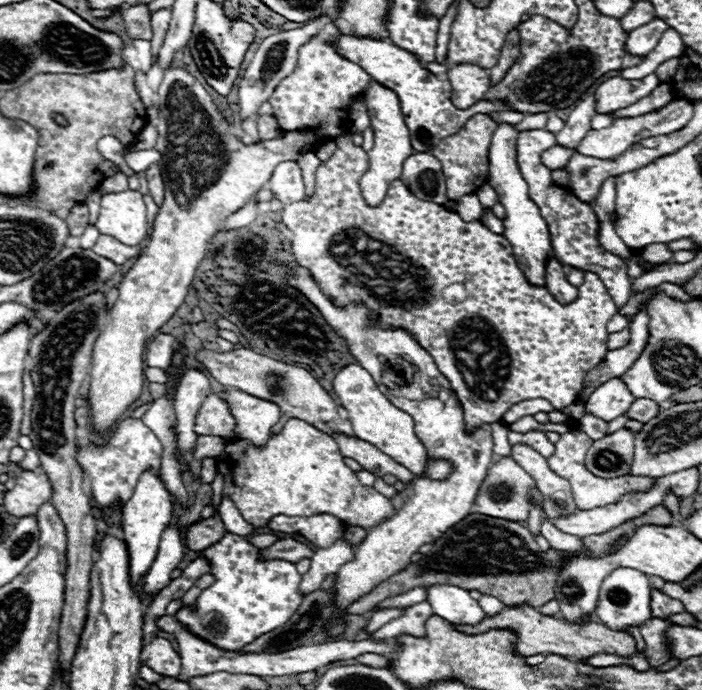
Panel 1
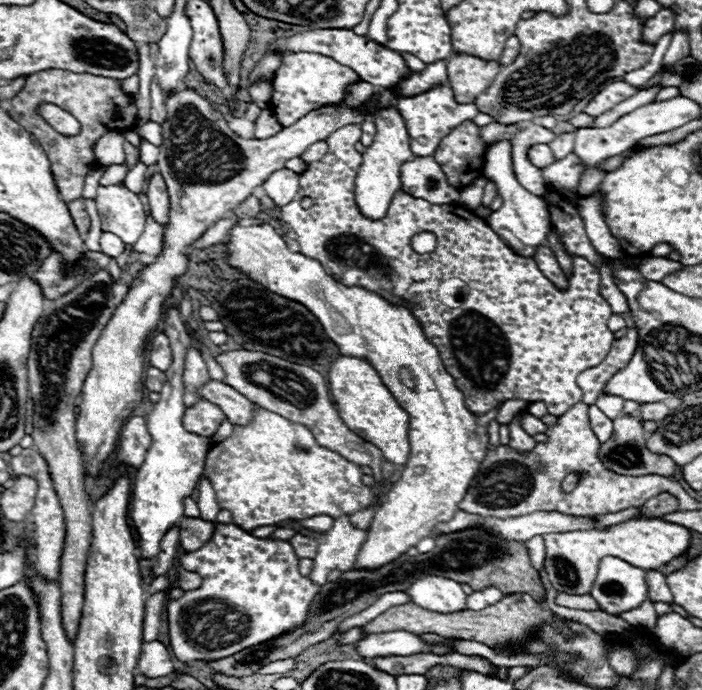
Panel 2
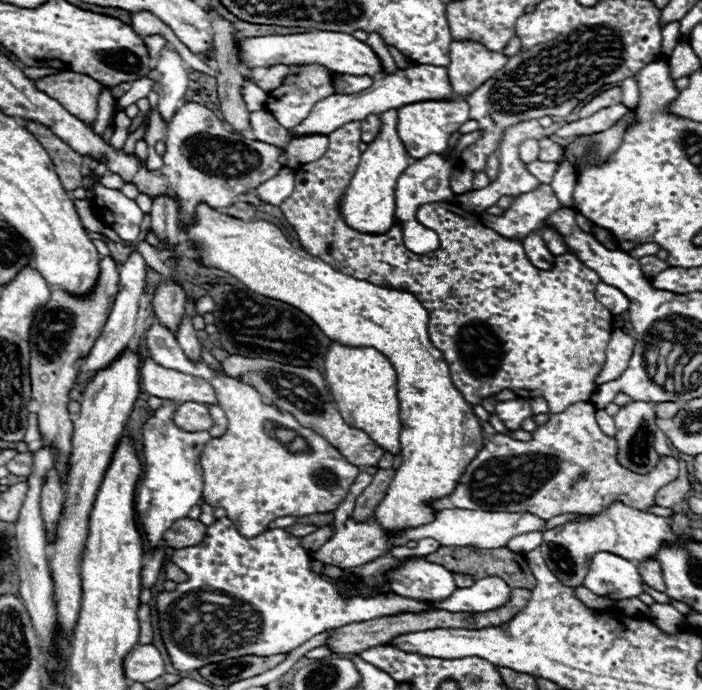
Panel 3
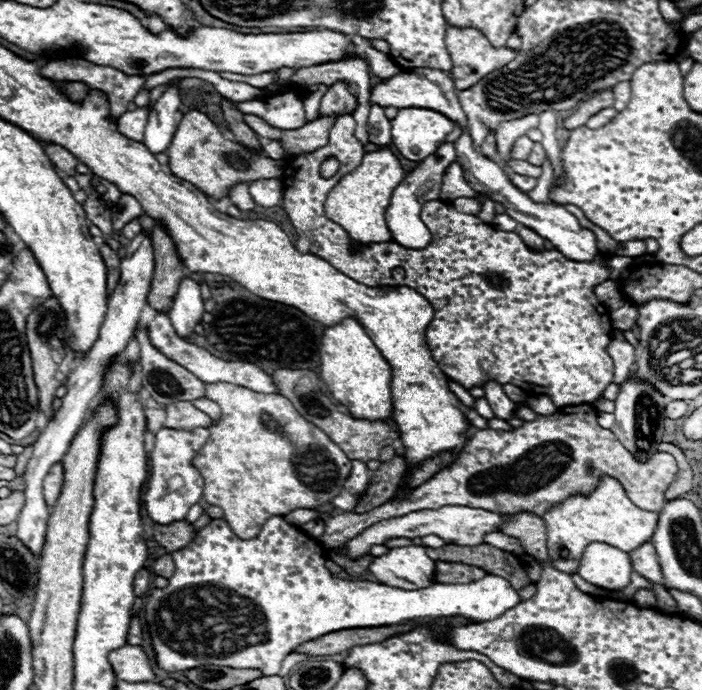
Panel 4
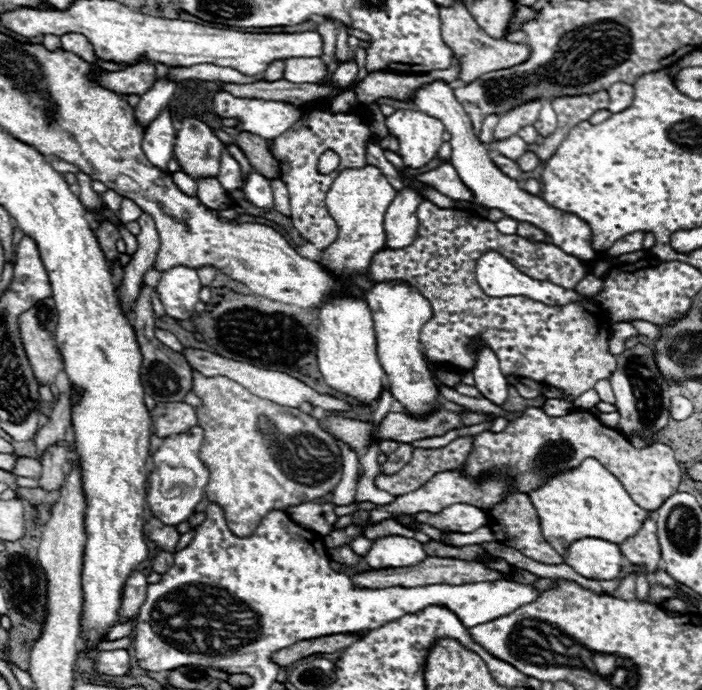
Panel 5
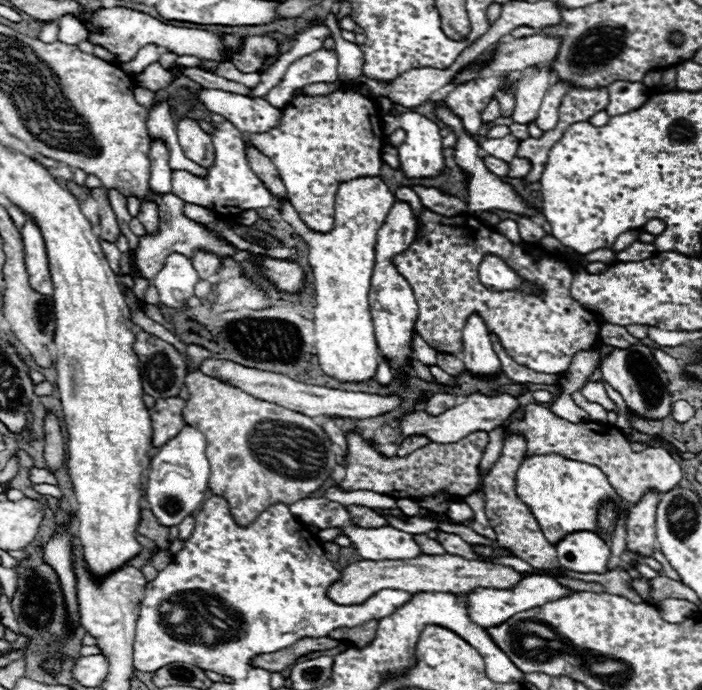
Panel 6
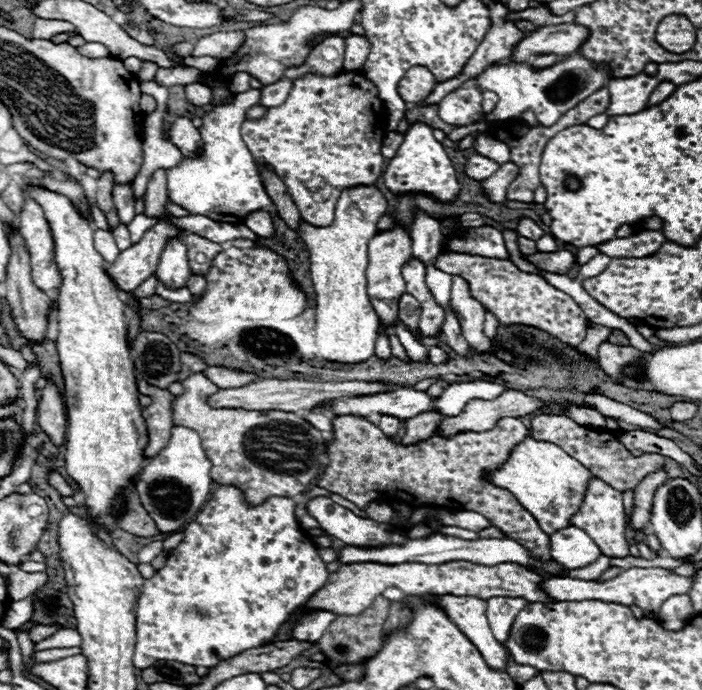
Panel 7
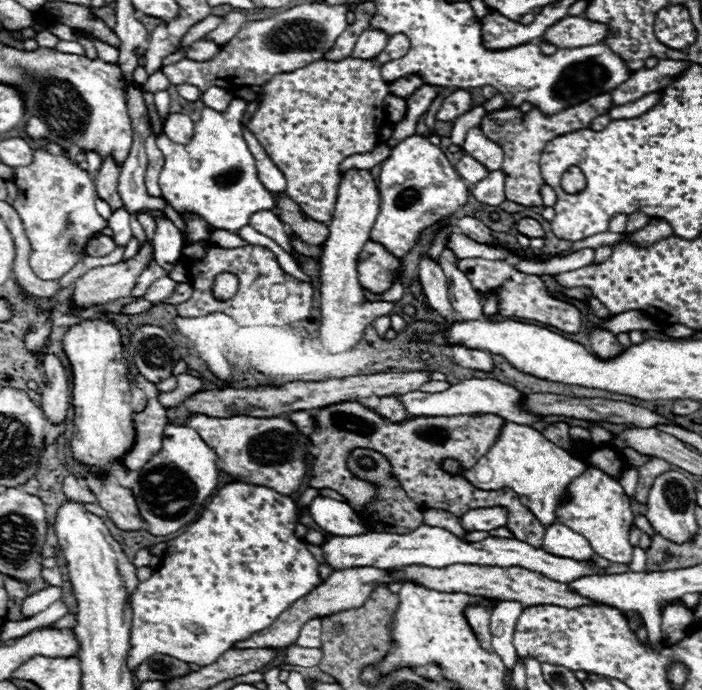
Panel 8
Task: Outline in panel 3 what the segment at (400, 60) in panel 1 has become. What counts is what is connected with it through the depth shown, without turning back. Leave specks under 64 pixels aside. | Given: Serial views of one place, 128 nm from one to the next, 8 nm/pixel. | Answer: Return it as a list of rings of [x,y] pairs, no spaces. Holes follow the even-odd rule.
[[[314,30],[300,34],[274,34],[274,36],[256,36],[256,38],[242,38],[238,40],[240,46],[240,60],[246,68],[258,68],[258,66],[306,66],[306,64],[320,64],[330,68],[332,72],[342,74],[368,74],[374,78],[382,72],[382,64],[364,42],[356,40],[352,34],[344,32],[326,32],[326,30]],[[450,100],[450,102],[416,102],[397,109],[398,112],[398,136],[404,142],[404,148],[408,150],[408,156],[412,158],[424,158],[428,154],[442,154],[448,148],[450,136],[468,122],[468,104],[464,100]]]

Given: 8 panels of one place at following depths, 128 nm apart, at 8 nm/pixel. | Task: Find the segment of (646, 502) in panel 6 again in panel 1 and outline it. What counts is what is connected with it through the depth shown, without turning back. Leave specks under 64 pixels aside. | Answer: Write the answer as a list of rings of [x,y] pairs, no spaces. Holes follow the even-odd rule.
[[[652,588],[652,616],[656,618],[666,618],[670,614],[678,614],[684,612],[684,604],[680,604],[680,600],[672,600],[670,596],[666,596],[662,590]]]

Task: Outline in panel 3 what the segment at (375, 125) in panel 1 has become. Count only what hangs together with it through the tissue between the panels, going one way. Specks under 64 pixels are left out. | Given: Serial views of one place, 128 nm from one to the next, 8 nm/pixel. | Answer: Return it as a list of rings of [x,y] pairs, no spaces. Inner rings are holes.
[[[386,110],[380,116],[382,122],[382,130],[376,136],[376,140],[372,140],[368,144],[368,150],[362,152],[358,170],[354,174],[354,178],[350,180],[348,188],[344,190],[342,200],[338,202],[338,210],[344,218],[344,222],[364,234],[384,234],[392,228],[394,224],[394,210],[396,210],[396,198],[394,198],[394,188],[396,188],[396,180],[400,178],[400,174],[412,164],[412,158],[408,158],[398,132],[396,132],[396,122],[398,122],[398,114],[396,110]]]

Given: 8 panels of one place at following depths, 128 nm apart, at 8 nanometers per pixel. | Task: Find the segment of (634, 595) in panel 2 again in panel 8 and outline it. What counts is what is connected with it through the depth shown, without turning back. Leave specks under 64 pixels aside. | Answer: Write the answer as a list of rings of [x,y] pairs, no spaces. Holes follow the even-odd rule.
[[[560,522],[546,526],[542,548],[546,552],[552,552],[554,556],[568,556],[574,560],[590,560],[590,556],[594,554],[584,536],[572,532],[568,526]]]

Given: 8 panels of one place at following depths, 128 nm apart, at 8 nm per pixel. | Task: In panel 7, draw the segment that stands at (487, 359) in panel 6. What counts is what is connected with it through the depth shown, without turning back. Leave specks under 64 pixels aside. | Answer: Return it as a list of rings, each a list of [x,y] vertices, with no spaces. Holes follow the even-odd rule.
[[[462,276],[452,278],[450,302],[458,314],[458,320],[464,328],[464,338],[468,340],[468,344],[472,344],[472,348],[478,352],[486,352],[490,348],[490,340],[482,332],[486,310],[476,298],[470,296],[468,282]]]

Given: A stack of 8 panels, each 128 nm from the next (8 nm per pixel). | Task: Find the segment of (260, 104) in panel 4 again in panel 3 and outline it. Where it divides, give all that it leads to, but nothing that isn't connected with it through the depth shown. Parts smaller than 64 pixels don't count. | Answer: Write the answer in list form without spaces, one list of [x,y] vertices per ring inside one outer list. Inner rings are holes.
[[[290,68],[284,84],[268,94],[266,110],[284,128],[294,128],[308,116],[312,104],[334,92],[330,78],[332,72],[328,68]]]

